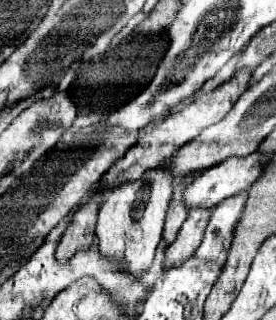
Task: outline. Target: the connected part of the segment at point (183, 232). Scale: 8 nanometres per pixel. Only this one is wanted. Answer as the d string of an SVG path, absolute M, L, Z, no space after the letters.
M195 207L195 209L189 211L185 223L181 225L181 229L179 229L179 233L177 233L177 239L165 249L165 261L163 261L163 267L165 267L165 263L169 263L169 267L173 267L173 263L181 263L181 261L189 259L189 257L195 253L195 249L199 247L199 243L201 243L201 239L203 239L203 231L205 231L205 227L207 227L209 217L211 217L211 209Z

